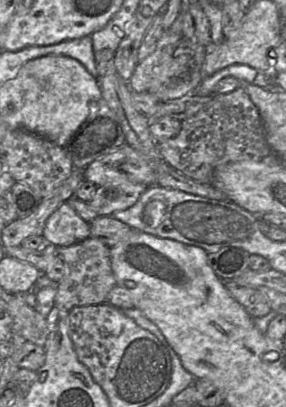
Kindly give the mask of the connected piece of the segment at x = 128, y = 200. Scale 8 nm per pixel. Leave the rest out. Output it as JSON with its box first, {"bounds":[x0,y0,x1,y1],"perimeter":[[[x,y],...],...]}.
{"bounds":[87,181,148,216],"perimeter":[[[114,181],[108,184],[99,186],[91,201],[87,204],[94,210],[98,216],[112,216],[116,211],[121,211],[133,206],[147,189],[148,186],[141,183],[134,183],[131,181]]]}

